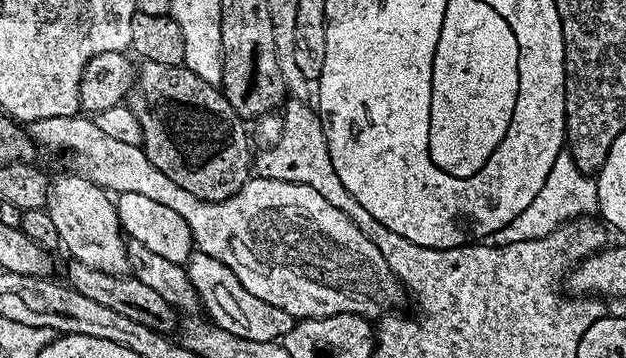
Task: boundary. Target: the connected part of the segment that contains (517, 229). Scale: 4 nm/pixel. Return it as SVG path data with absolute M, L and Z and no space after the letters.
M564 151L556 155L556 163L552 163L552 171L548 171L548 179L544 179L544 187L540 187L536 199L532 199L532 203L528 203L528 207L524 207L524 211L520 211L520 215L512 219L512 223L500 227L500 231L494 233L492 241L495 245L507 245L508 243L524 243L528 239L540 239L556 231L556 227L564 223L597 213L597 180L591 174L585 173L574 162L570 152Z

